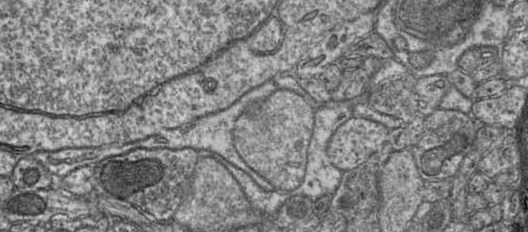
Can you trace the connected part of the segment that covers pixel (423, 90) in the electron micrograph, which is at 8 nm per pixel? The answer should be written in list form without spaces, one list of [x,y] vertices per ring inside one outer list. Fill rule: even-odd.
[[[433,75],[417,79],[415,85],[418,114],[425,117],[431,115],[451,87],[446,75]]]

